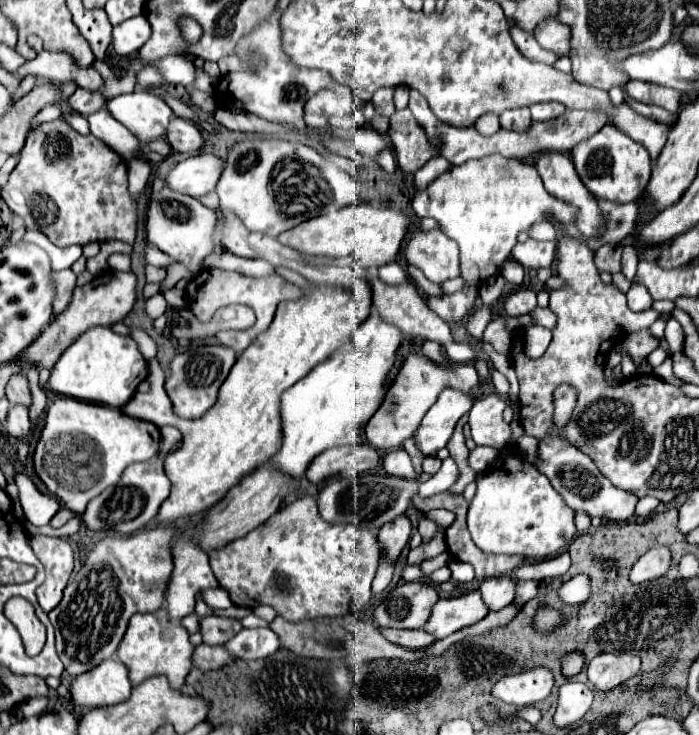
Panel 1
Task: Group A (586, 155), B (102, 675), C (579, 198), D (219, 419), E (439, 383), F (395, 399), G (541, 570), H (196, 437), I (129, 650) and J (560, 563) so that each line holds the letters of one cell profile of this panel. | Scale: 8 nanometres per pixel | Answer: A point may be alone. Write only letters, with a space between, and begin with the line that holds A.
A
B
C
D H
E F
G J
I

